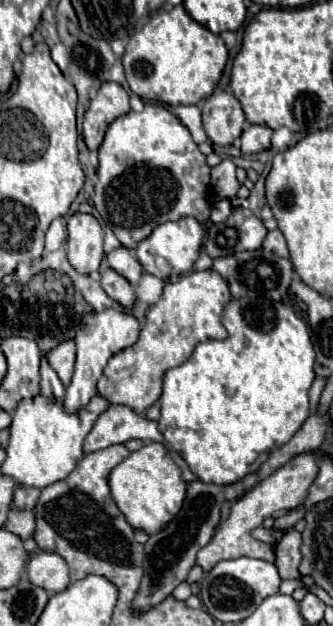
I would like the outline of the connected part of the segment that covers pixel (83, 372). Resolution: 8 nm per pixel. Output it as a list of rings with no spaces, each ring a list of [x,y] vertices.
[[[105,309],[103,313],[87,313],[81,319],[79,331],[75,335],[77,343],[77,361],[75,361],[75,375],[71,379],[71,385],[65,391],[63,407],[67,413],[77,413],[83,409],[95,395],[97,395],[97,381],[103,375],[103,367],[107,361],[117,355],[119,351],[135,345],[139,339],[139,323],[129,313],[119,313],[115,309]]]

